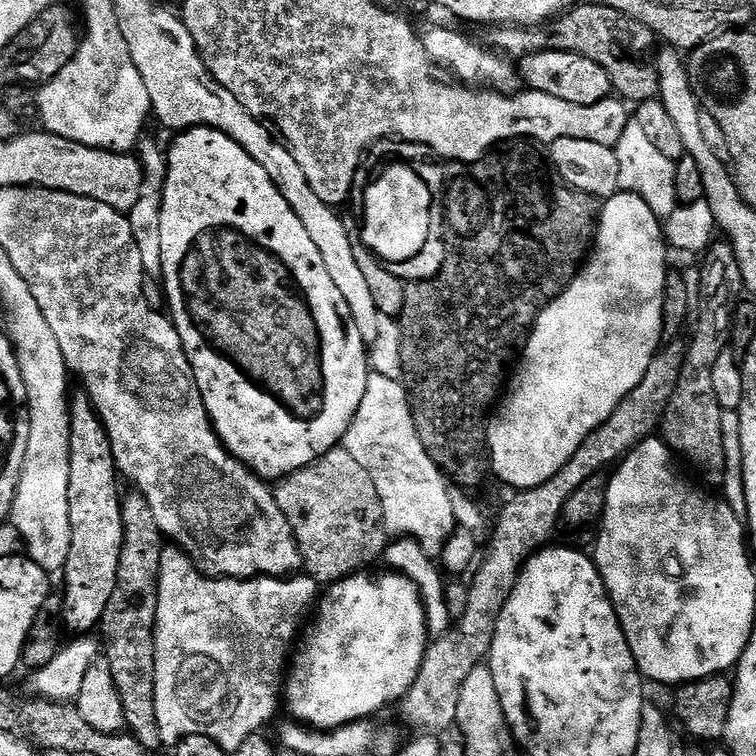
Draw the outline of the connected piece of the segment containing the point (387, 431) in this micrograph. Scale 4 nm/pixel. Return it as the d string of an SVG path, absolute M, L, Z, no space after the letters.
M369 371L366 382L366 394L362 398L362 406L358 406L358 414L354 414L354 422L346 430L342 447L362 465L362 470L374 478L374 486L378 486L378 498L384 507L384 530L392 538L413 540L422 548L427 556L440 558L447 540L458 527L454 518L454 506L450 506L452 488L447 476L426 454L426 446L422 446L422 438L418 438L418 430L414 426L414 418L408 401L408 391L403 383L394 378L386 378L385 374Z

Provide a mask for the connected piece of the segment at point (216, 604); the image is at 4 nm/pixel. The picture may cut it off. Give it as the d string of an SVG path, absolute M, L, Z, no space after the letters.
M166 546L160 555L160 580L158 586L158 606L156 607L156 633L154 634L154 714L158 720L158 734L161 745L175 746L181 740L194 734L209 736L226 754L235 754L238 746L250 738L250 734L261 731L276 716L276 707L282 704L282 685L286 680L286 669L293 651L292 639L296 627L304 620L304 615L313 611L318 600L318 585L307 574L296 574L291 578L279 576L254 576L251 580L225 580L215 576L205 576L196 569L191 558L181 548Z

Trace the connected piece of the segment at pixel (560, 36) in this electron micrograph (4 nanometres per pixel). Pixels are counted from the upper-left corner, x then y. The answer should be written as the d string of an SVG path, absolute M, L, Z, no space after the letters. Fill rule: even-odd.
M577 3L575 8L561 12L547 24L537 24L530 28L519 26L496 26L482 37L485 45L499 50L512 58L523 58L530 52L573 52L598 62L606 74L610 74L613 93L625 102L643 102L657 99L660 95L660 75L651 63L628 56L632 52L648 52L658 44L656 33L646 27L642 21L633 20L623 12L592 4Z

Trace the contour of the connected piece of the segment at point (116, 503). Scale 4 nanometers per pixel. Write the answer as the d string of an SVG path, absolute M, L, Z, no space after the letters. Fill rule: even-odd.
M77 391L71 397L70 410L70 554L66 558L62 569L64 576L64 592L62 591L62 624L72 634L92 634L100 628L100 619L104 616L106 602L110 602L110 594L114 592L118 576L118 558L122 554L124 541L124 527L122 526L122 491L116 485L118 469L116 459L112 453L112 443L106 434L104 424L96 413L87 392Z

